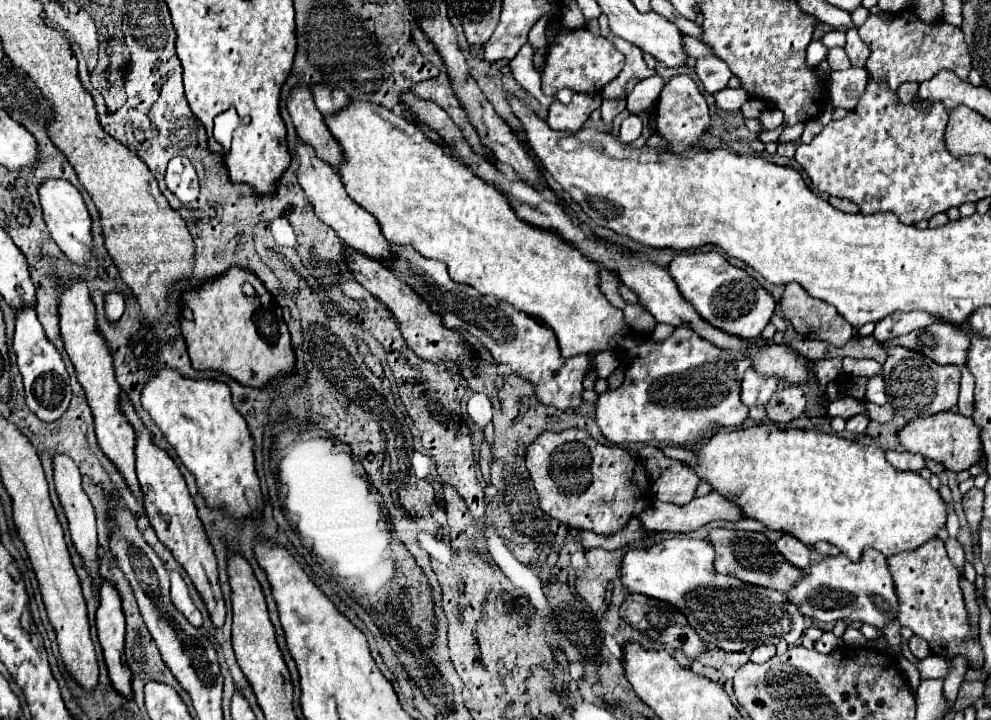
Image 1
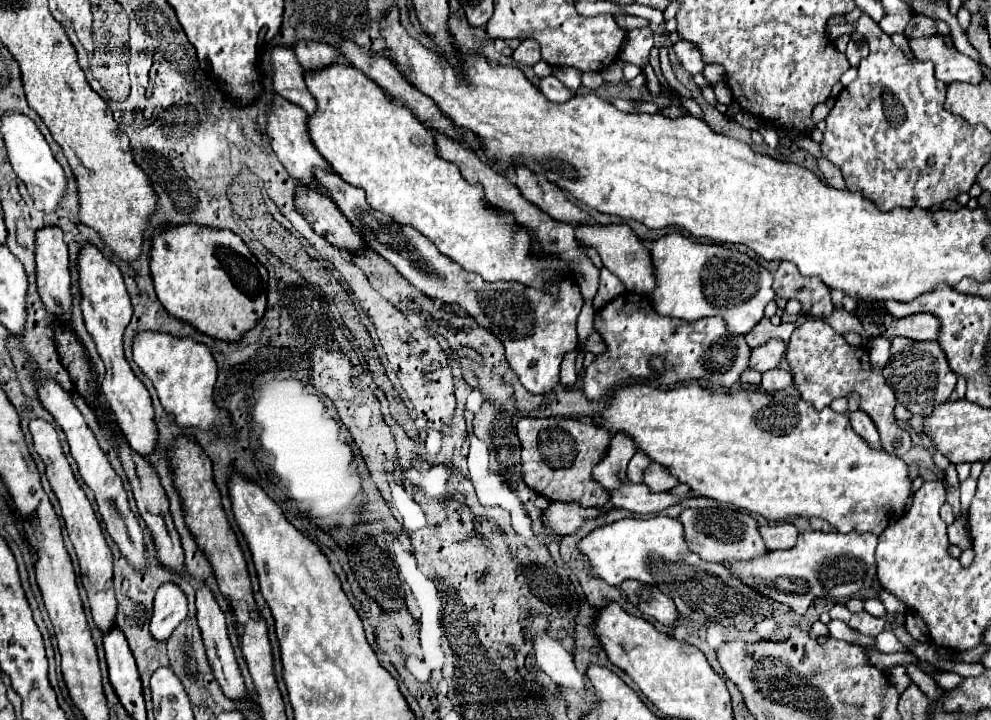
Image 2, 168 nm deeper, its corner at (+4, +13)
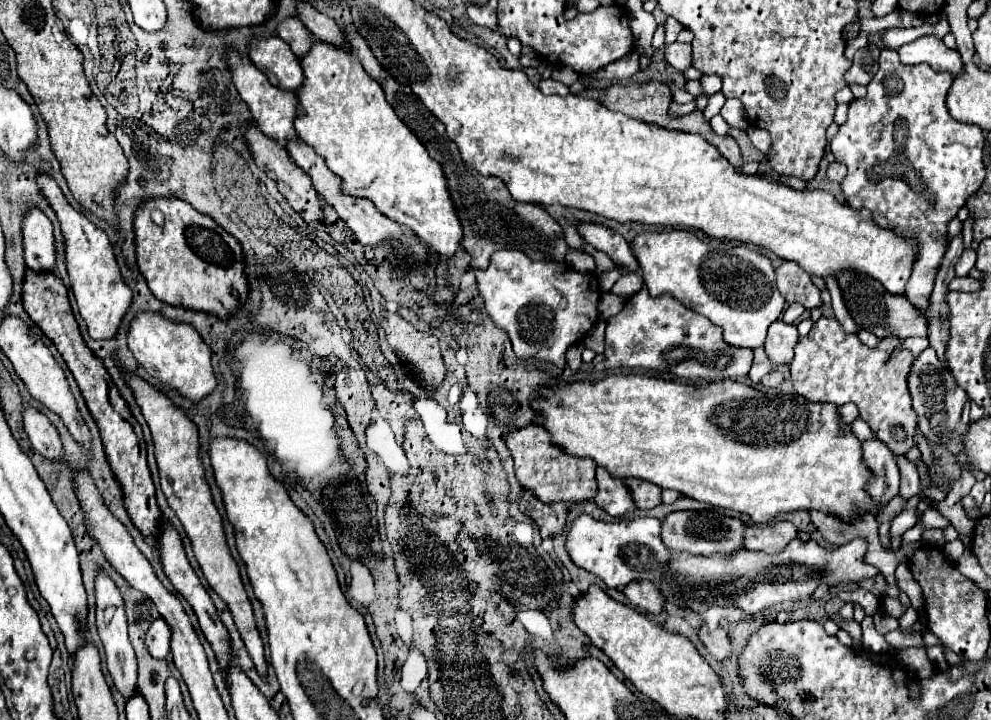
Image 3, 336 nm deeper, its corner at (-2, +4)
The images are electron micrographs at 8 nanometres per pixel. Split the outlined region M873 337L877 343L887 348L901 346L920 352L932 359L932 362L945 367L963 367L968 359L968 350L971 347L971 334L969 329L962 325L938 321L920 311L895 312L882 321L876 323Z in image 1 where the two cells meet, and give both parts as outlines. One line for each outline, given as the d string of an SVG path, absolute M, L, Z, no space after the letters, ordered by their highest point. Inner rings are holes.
M920 311L895 312L876 323L873 337L877 343L882 344L891 339L896 339L900 335L910 333L915 329L921 329L932 323L937 323L937 321L937 318L929 317L928 314Z
M937 321L882 343L881 346L906 347L926 355L940 366L960 368L966 365L968 359L971 334L962 325Z

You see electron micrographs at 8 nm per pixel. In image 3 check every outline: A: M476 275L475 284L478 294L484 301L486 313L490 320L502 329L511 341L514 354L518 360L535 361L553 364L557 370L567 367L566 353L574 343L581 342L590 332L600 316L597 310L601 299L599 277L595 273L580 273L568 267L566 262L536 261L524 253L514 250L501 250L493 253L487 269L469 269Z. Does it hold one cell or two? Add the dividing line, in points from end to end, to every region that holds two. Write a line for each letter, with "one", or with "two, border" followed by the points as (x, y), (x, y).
A: one

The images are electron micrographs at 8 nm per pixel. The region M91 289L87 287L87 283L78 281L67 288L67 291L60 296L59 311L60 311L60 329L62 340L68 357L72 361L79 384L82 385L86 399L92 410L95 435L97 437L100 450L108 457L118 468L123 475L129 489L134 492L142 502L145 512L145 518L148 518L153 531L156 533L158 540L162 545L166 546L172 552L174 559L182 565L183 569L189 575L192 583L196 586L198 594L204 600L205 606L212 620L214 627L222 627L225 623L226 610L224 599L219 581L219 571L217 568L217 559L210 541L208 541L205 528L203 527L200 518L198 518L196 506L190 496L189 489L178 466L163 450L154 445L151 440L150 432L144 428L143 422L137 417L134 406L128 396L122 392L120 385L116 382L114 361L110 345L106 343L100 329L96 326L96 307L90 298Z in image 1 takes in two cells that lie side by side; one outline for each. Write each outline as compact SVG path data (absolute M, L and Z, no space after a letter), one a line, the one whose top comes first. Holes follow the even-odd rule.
M78 281L67 288L60 296L60 329L68 357L72 361L79 384L82 385L86 399L92 410L95 435L100 450L108 457L123 475L129 489L141 500L141 489L135 473L136 434L128 416L120 403L122 389L116 382L114 361L110 345L106 343L100 329L96 326L96 307L90 298L91 289L87 283Z
M120 392L120 403L136 434L135 473L137 484L141 489L140 501L144 507L145 518L148 518L160 543L172 552L174 559L186 570L198 594L205 602L213 626L222 627L225 623L226 610L221 587L218 584L217 559L208 541L205 528L198 518L196 506L186 486L187 483L175 461L163 449L154 445L150 432L144 428L134 406L123 392Z

